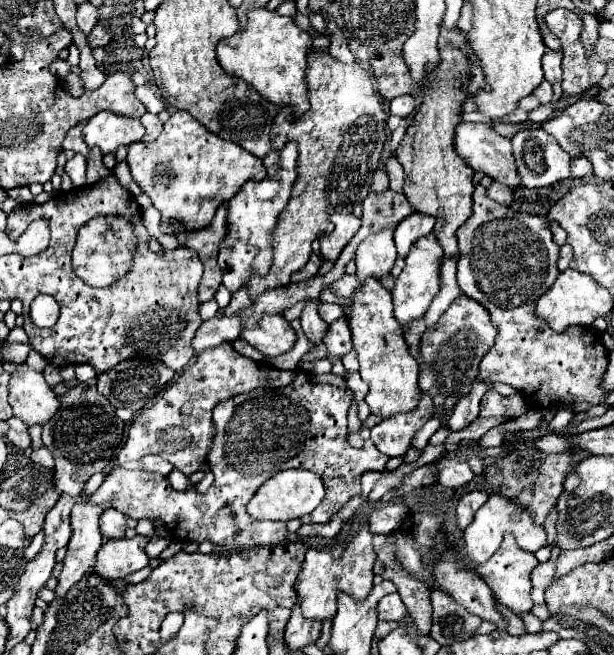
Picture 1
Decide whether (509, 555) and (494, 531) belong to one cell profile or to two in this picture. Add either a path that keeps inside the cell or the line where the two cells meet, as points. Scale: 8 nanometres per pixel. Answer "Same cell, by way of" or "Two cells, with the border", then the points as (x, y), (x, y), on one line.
Two cells, with the border (475, 567), (485, 564), (490, 559), (490, 556), (500, 547), (504, 536), (507, 535), (513, 536), (517, 547), (526, 552), (534, 553)

